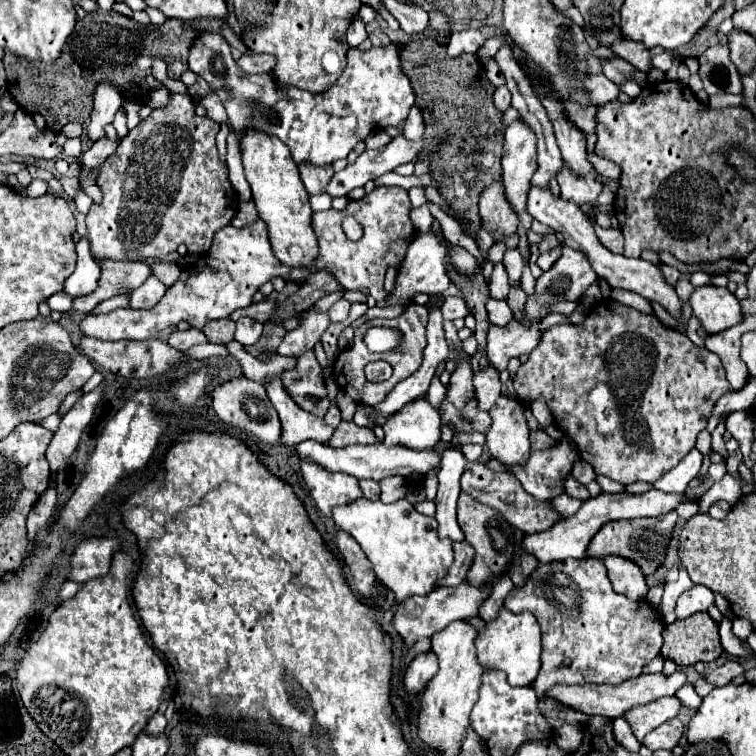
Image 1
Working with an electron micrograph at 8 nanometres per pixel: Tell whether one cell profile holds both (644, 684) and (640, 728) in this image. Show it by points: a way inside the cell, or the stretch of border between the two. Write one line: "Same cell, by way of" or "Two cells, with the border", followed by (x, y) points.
Two cells, with the border (624, 717), (624, 714), (626, 714), (628, 710), (634, 709), (636, 706), (649, 704), (650, 702), (657, 700), (658, 698), (665, 698), (676, 695)

